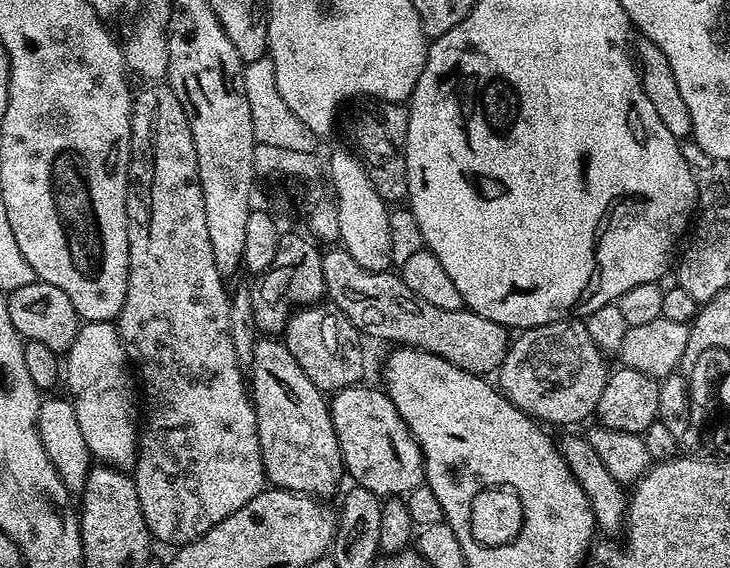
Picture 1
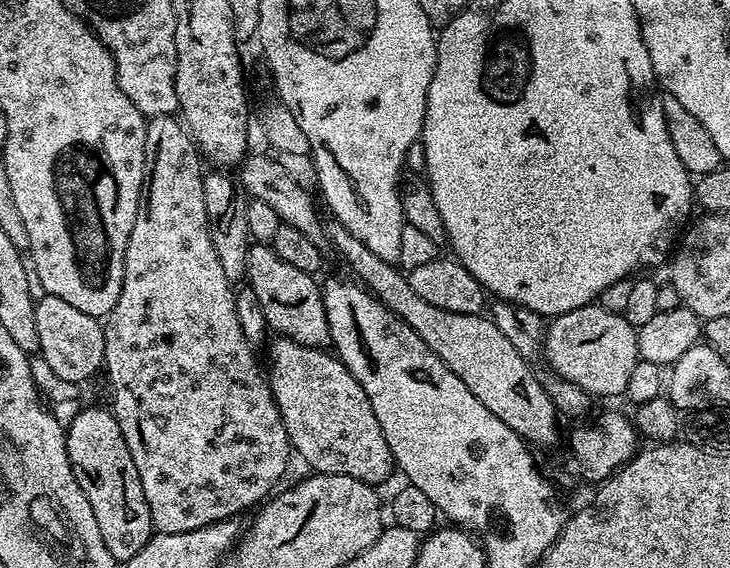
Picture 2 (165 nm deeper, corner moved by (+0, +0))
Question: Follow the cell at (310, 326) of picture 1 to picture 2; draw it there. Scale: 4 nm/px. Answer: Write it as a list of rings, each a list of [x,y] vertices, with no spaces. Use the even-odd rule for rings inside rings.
[[[253,243],[248,250],[247,283],[258,294],[258,302],[262,302],[262,310],[266,314],[269,329],[277,337],[293,340],[302,346],[324,348],[330,341],[330,326],[326,322],[326,306],[321,285],[316,284],[317,277],[310,272],[298,270],[298,266],[290,266],[290,262],[282,262],[278,254],[272,249],[271,243]]]

